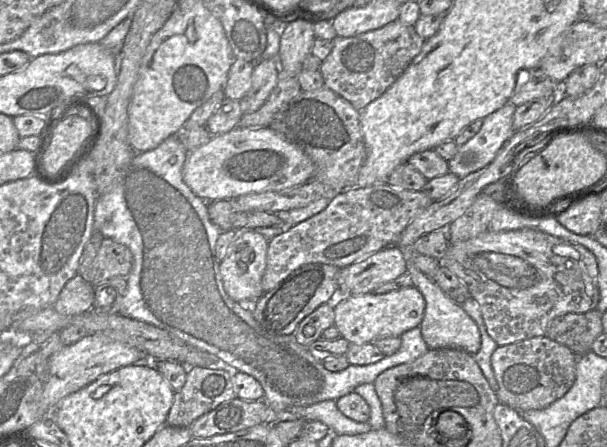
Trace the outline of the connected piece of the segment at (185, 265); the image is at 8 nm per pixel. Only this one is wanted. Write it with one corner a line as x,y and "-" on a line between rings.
172,135
165,139
155,149
143,153
136,153
130,164
124,169
122,174
114,182
111,188
97,197
94,210
94,231
100,232
104,238
112,239
113,241
125,245
132,253
134,258
134,265
127,277
127,289
124,298
121,301
119,313
125,317
143,321
168,331
173,337
182,340
184,343
193,346
201,351
205,351
216,355
231,367
236,370
246,373
254,377
263,387
264,401
274,411
286,410
292,406
308,406
319,403
325,400
337,400
338,398
353,392
359,385
366,383
373,383
378,375
387,369
394,366
409,363
424,355
430,348
423,340
421,330
419,327
410,329
403,333
401,338
401,346
399,350
391,356
385,356
382,360
369,365
348,365
344,370
339,372
331,372
324,368
323,362
318,361
308,350
308,347
300,345
294,334
291,335
276,335
267,332
253,317
250,307
232,300
224,290
222,278
220,274
220,263
215,255
216,242
222,230
213,224
209,218
207,203
196,196
183,180
182,169
186,160
187,152
180,139

